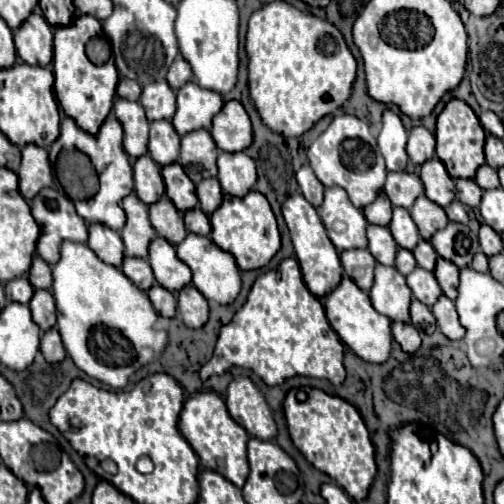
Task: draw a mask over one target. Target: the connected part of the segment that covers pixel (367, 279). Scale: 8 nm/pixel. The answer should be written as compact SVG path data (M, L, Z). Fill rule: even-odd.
M350 249L340 253L340 261L344 265L344 273L362 291L368 293L374 283L374 267L376 267L376 259L372 257L372 253L368 249Z

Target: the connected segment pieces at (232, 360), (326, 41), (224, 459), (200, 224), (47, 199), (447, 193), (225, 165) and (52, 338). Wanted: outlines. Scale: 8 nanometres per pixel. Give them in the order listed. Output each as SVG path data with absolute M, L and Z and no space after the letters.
M290 257L284 259L278 269L268 271L254 281L242 309L220 329L216 351L202 367L200 375L202 379L208 379L210 375L224 375L232 367L244 367L260 375L266 385L280 385L296 375L328 379L334 385L342 385L346 379L342 359L344 345L332 331L324 305L308 291L302 281L300 265Z
M286 1L268 3L256 13L252 13L246 35L246 53L250 59L248 63L250 97L254 99L264 125L268 125L274 133L280 133L284 137L304 135L324 115L334 113L338 107L342 107L352 93L352 83L356 79L356 59L350 53L342 33L332 23L302 13L296 7L288 5Z
M200 391L194 397L190 397L180 413L180 431L186 437L186 441L190 443L190 447L194 449L194 453L200 459L200 465L204 469L216 471L220 475L224 475L228 481L232 481L236 487L244 487L250 465L248 465L248 433L244 431L244 427L240 427L226 409L226 403L222 401L222 397L218 397L214 391Z
M198 205L184 213L184 221L186 221L186 229L196 233L196 235L210 235L212 233L210 219Z
M48 187L48 189L42 189L36 199L32 201L32 215L38 223L42 223L44 231L38 239L38 245L36 245L36 251L38 255L48 263L48 265L56 265L60 261L60 243L62 241L76 241L76 243L86 243L88 241L88 225L82 217L78 217L72 201L64 195L62 189L58 187Z
M436 157L428 159L420 167L420 179L422 179L424 189L426 189L424 195L430 201L438 203L440 207L446 207L456 197L456 183L448 175L448 171L446 171L444 163L440 163L440 159L436 159Z
M220 153L218 155L218 181L224 193L244 197L256 185L256 163L246 153Z
M50 329L42 335L40 341L40 351L44 355L44 359L48 359L48 363L62 363L66 357L66 349L62 345L60 333L56 329Z

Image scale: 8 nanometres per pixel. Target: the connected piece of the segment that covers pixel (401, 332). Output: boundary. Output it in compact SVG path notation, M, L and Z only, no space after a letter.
M392 323L392 337L400 343L400 347L408 353L418 351L422 345L422 339L416 331L416 327L412 327L410 323Z

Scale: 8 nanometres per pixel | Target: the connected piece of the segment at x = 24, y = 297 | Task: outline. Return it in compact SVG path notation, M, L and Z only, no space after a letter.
M18 277L18 279L8 281L6 287L4 287L4 291L8 295L8 301L16 301L16 303L24 303L24 305L34 295L34 287L28 283L26 277Z

